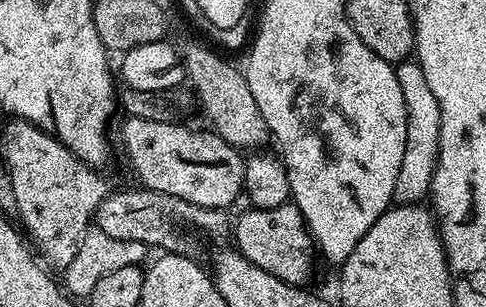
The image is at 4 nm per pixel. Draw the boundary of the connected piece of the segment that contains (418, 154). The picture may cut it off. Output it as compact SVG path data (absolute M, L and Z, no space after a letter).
M417 62L399 63L396 71L400 90L404 90L406 141L404 142L404 162L400 162L400 174L396 174L394 200L398 204L417 204L430 196L430 183L438 161L440 106L436 102L436 94L432 94L432 89L428 86L428 78L424 78L424 70Z

